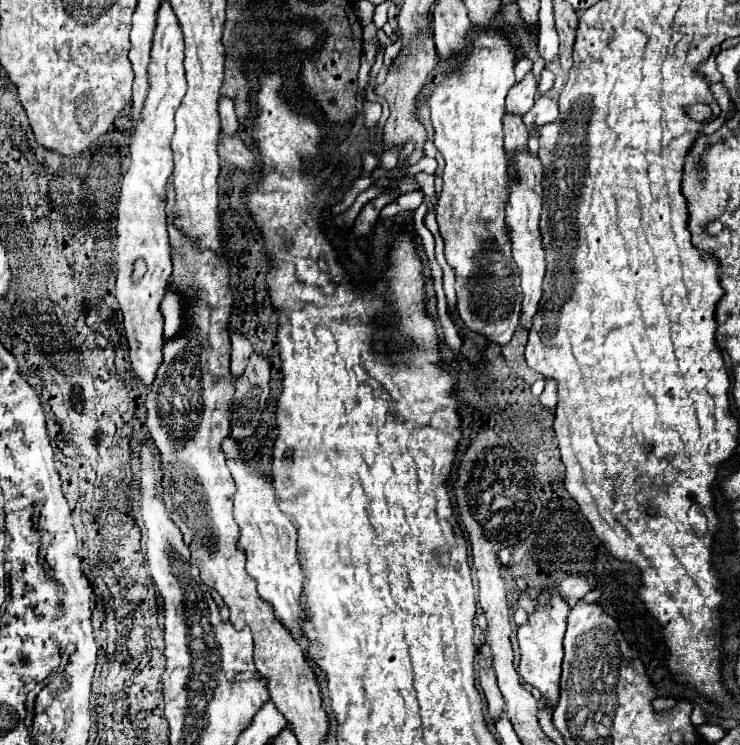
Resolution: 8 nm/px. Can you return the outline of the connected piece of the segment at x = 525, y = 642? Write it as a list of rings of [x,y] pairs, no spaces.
[[[559,597],[551,599],[551,607],[543,609],[537,607],[537,611],[529,617],[527,625],[519,627],[517,641],[519,641],[519,675],[525,683],[531,687],[539,689],[545,705],[549,709],[555,709],[555,703],[559,701],[559,679],[561,679],[561,661],[563,661],[563,633],[567,625],[567,615],[569,615],[569,605],[561,601]]]

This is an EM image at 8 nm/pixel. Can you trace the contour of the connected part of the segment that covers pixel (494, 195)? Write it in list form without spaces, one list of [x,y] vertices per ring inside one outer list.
[[[493,25],[489,29],[483,29],[483,31],[477,31],[473,33],[473,47],[463,63],[463,67],[459,69],[459,77],[447,77],[445,81],[441,81],[435,89],[435,93],[431,95],[429,99],[429,105],[433,103],[431,107],[431,123],[433,123],[433,129],[435,129],[435,147],[437,151],[443,155],[445,159],[445,169],[443,169],[443,193],[441,193],[441,199],[437,203],[437,225],[439,225],[439,233],[445,241],[445,257],[447,257],[447,263],[453,267],[455,271],[455,291],[457,291],[457,313],[461,317],[461,321],[465,323],[465,327],[469,331],[475,331],[483,337],[487,337],[491,343],[497,343],[497,345],[505,345],[511,341],[517,325],[519,325],[519,313],[521,313],[521,301],[523,301],[523,289],[521,289],[521,275],[519,275],[519,267],[515,265],[513,257],[511,257],[511,241],[507,237],[507,223],[505,223],[505,207],[507,207],[507,187],[509,187],[509,181],[507,181],[507,157],[503,155],[503,125],[501,125],[501,119],[505,115],[505,95],[507,91],[515,85],[515,75],[513,75],[513,65],[515,65],[515,51],[513,47],[509,45],[509,41],[505,37],[501,37],[497,31],[493,31]]]

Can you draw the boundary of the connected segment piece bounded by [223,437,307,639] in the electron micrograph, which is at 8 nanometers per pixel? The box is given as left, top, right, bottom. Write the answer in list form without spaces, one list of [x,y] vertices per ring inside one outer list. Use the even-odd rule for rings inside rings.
[[[231,437],[223,441],[223,453],[227,457],[227,467],[235,479],[237,491],[233,495],[233,515],[241,529],[241,547],[247,555],[247,573],[257,581],[257,593],[263,601],[271,603],[275,617],[283,623],[283,627],[295,637],[305,639],[301,625],[305,623],[305,611],[301,601],[301,587],[303,587],[303,571],[297,559],[297,529],[287,519],[287,515],[277,507],[275,491],[271,481],[257,471],[257,467],[247,465],[245,457],[241,455],[239,443]]]

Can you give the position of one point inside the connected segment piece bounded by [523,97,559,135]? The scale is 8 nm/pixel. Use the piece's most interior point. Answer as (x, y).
(545, 109)

